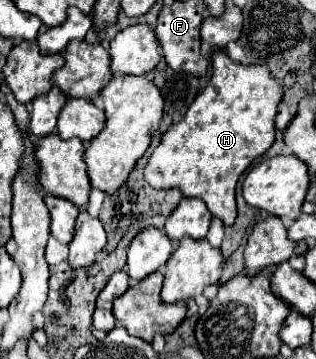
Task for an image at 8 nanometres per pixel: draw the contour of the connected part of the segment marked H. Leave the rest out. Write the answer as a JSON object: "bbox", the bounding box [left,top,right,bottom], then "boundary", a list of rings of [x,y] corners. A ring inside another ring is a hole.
{"bbox":[144,52,282,240],"boundary":[[[224,52],[218,54],[220,74],[212,76],[184,118],[162,134],[144,170],[152,188],[180,188],[188,196],[166,218],[164,230],[170,240],[184,236],[204,238],[212,216],[232,226],[236,218],[234,190],[240,174],[274,144],[274,116],[282,86],[270,76],[266,66],[244,66],[232,62]]]}

